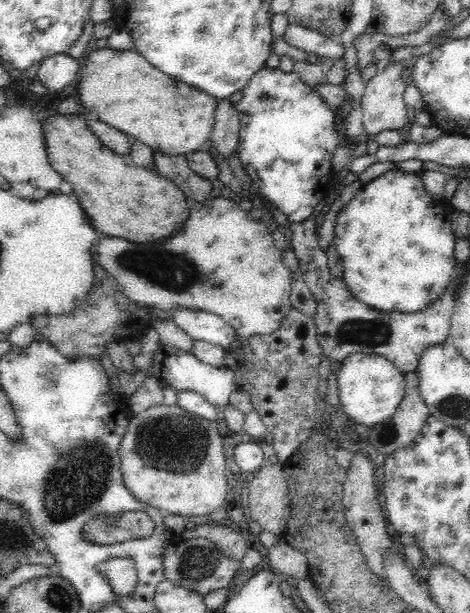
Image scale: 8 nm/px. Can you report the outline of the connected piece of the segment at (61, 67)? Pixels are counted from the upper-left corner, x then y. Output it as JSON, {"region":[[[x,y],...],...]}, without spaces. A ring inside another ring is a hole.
{"region":[[[67,53],[44,58],[35,80],[39,80],[41,88],[49,88],[51,92],[63,90],[72,81],[75,81],[79,64],[80,60]]]}

